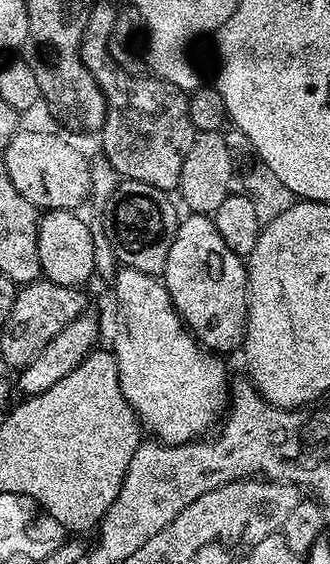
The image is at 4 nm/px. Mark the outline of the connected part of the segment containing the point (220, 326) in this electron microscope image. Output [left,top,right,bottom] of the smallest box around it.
[164,213,246,355]

